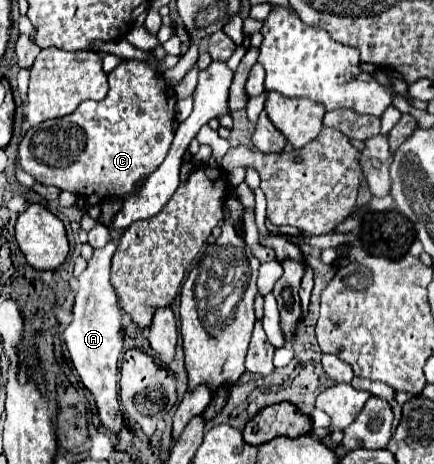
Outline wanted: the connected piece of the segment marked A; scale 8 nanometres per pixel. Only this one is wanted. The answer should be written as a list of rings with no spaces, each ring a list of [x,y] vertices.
[[[111,230],[111,240],[103,248],[95,248],[89,266],[77,278],[77,296],[73,306],[73,322],[63,332],[71,362],[81,378],[81,384],[93,394],[99,420],[111,432],[119,432],[125,424],[118,395],[119,354],[123,348],[123,328],[121,328],[121,306],[117,304],[115,288],[109,282],[111,258],[117,250],[121,232]]]

